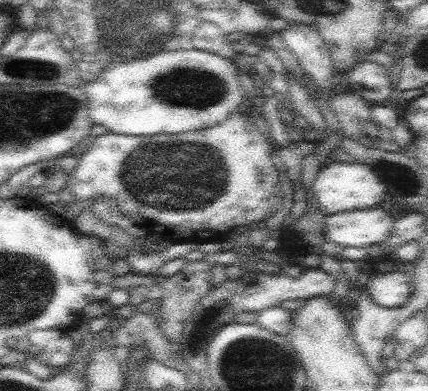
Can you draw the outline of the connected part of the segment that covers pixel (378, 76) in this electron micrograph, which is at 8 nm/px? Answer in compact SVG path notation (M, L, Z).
M363 60L355 64L355 69L349 73L349 87L353 83L363 85L371 89L371 97L363 97L365 101L384 101L389 102L391 93L391 78L389 78L389 69L379 63Z

